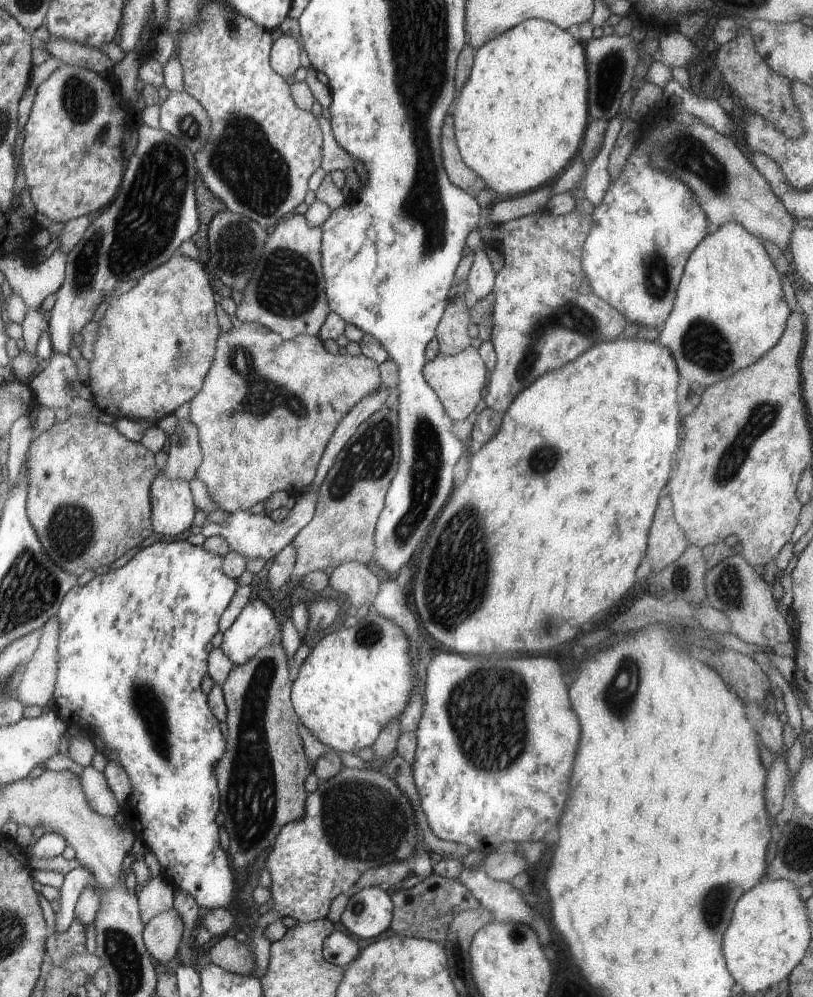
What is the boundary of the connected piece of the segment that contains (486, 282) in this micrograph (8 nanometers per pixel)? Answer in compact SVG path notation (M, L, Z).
M478 249L467 278L469 291L480 300L493 292L497 273L492 269L492 262L486 251Z

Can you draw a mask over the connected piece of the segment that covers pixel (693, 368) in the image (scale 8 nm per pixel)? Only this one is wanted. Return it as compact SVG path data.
M736 221L708 233L685 264L673 309L659 332L658 342L672 352L680 376L708 386L750 366L770 350L782 336L791 313L782 291L785 279L774 267L762 240Z

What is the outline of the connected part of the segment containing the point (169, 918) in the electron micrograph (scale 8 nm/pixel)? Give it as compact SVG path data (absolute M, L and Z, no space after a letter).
M174 908L157 914L145 924L144 944L160 968L177 956L184 929L185 924Z

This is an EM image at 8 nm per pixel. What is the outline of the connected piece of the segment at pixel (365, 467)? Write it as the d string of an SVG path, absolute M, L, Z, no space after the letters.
M382 406L362 424L359 424L355 433L346 441L334 464L326 473L319 486L319 497L312 520L302 528L291 543L295 546L296 560L291 577L282 588L287 596L291 592L290 588L301 584L301 578L305 574L324 571L325 568L330 568L330 566L335 568L348 561L356 561L369 566L375 551L375 526L384 508L388 487L399 467L400 437L399 414L397 412L397 410Z

